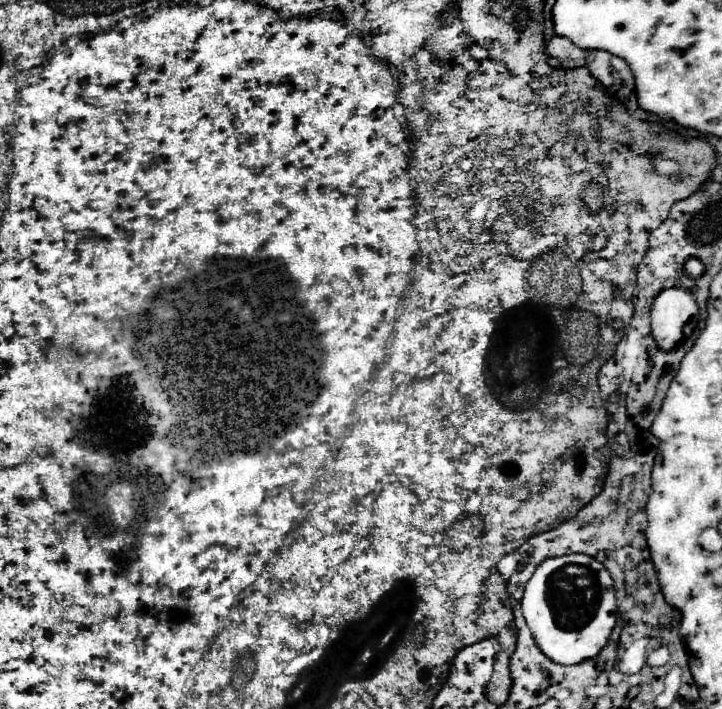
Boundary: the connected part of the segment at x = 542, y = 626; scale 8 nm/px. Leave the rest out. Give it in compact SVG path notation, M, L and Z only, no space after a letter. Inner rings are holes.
M567 554L543 560L525 586L521 600L523 616L541 652L557 664L577 664L595 658L607 644L615 626L615 592L603 588L599 576L609 572L587 554Z

